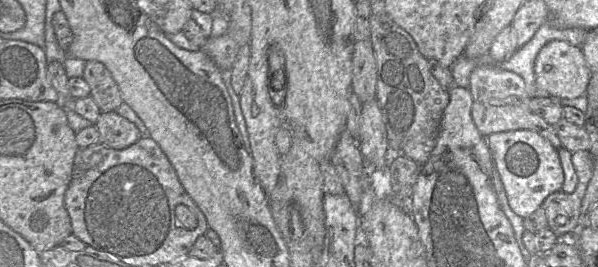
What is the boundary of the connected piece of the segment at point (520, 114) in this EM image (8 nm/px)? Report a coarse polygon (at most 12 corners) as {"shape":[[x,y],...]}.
{"shape":[[470,74],[472,119],[484,137],[527,129],[556,149],[555,128],[530,110],[518,74]]}

